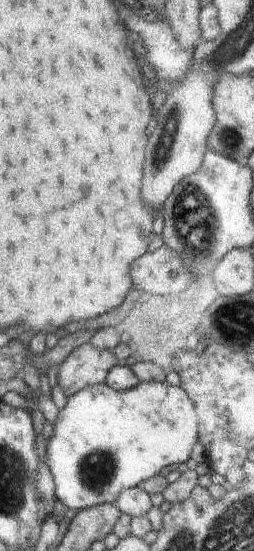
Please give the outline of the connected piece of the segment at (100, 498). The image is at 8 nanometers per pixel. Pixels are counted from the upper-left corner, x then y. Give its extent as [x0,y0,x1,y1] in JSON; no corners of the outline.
[46,381,198,512]

